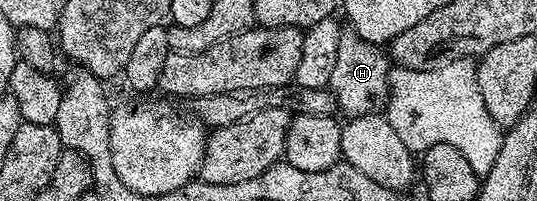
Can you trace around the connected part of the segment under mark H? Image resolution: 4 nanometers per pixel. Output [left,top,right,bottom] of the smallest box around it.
[328,30,390,118]

